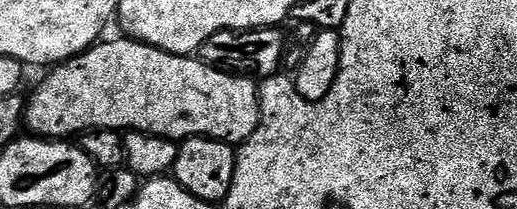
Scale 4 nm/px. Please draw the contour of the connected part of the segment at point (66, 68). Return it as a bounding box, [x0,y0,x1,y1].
[24,37,262,145]

